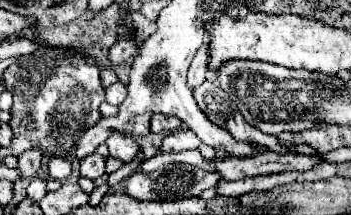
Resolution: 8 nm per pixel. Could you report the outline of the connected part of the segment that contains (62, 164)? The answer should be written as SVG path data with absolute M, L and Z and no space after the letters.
M53 158L49 162L49 174L51 174L51 178L63 180L63 178L69 176L69 172L71 172L71 166L63 158Z

